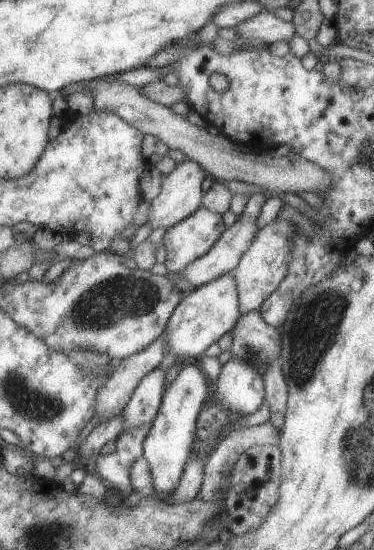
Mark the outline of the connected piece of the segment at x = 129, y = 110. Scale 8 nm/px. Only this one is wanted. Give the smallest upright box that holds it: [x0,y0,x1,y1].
[59,76,332,195]

